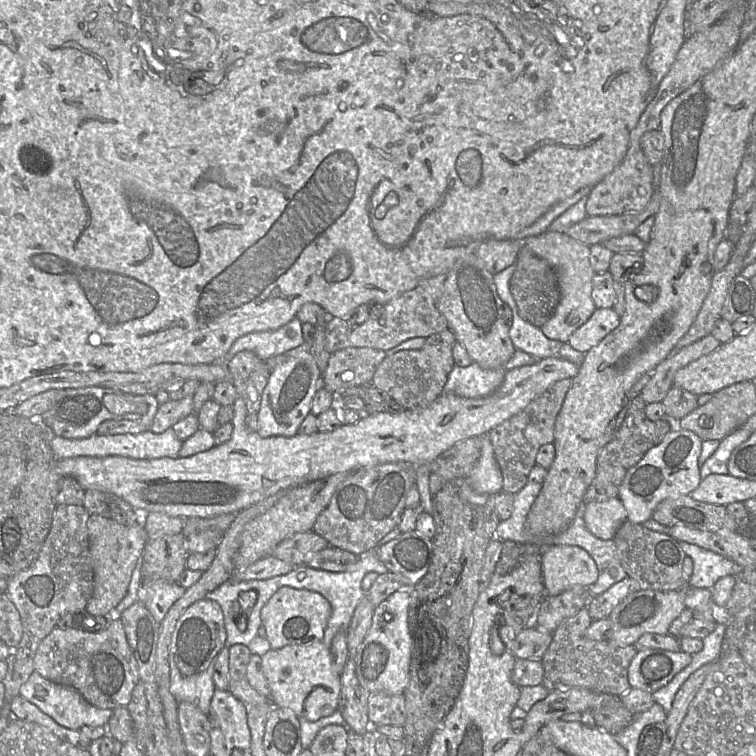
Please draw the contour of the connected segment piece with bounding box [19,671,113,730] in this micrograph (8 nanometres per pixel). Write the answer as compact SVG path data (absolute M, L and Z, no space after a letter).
M36 671L20 687L19 695L37 706L61 726L72 730L79 730L83 726L106 726L113 714L113 709L101 709L93 706L74 688L49 681Z

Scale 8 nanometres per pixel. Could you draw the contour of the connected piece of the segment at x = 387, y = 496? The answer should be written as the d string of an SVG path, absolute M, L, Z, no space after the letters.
M390 462L373 467L365 467L353 472L337 487L328 506L317 517L312 531L325 538L329 545L360 555L376 549L380 540L398 526L405 509L405 501L410 488L416 482L416 468L409 462Z

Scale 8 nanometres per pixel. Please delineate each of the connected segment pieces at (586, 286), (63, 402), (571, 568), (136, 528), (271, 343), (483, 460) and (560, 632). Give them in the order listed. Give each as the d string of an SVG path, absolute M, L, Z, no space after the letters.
M546 231L536 236L528 236L522 246L529 248L535 255L546 260L555 270L561 298L551 318L541 327L546 337L568 343L571 334L583 325L596 310L592 299L592 285L595 271L589 256L590 247L573 239L565 232Z
M83 387L75 389L65 389L63 397L61 397L49 410L41 415L39 420L44 426L50 429L51 436L59 436L67 439L83 439L88 438L96 434L99 425L108 420L130 420L147 425L150 428L155 414L158 410L159 404L155 399L154 395L124 395L127 401L131 402L145 402L148 406L146 414L127 413L122 415L116 415L108 411L103 404L103 397L105 394L123 394L120 391L110 390L106 387Z
M551 545L544 549L542 571L546 595L555 596L576 586L589 587L598 579L591 555L579 546Z
M90 514L87 528L89 531L90 555L94 572L94 589L85 610L92 615L104 616L114 609L125 597L133 571L141 560L145 545L147 543L147 532L143 526L143 515L141 514L141 524L124 525L113 519L99 514Z
M298 318L274 331L260 331L239 337L223 359L227 364L238 352L249 350L266 361L271 357L283 354L302 345L305 341L302 334L302 323Z
M487 435L482 436L480 457L466 481L478 493L497 495L503 492L503 476L496 462L493 445Z
M587 607L565 620L553 633L551 644L541 662L544 667L542 685L549 691L572 687L586 688L598 693L623 696L630 688L628 669L637 650L634 645L615 647L609 641L594 641L585 636L592 623Z

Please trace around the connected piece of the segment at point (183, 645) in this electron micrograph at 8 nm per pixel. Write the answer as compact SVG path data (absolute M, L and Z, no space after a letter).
M205 598L186 609L174 629L169 653L170 691L178 702L189 702L208 715L216 689L213 682L215 659L226 645L223 611L216 601Z

